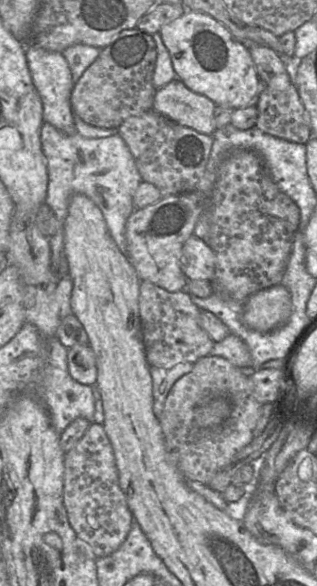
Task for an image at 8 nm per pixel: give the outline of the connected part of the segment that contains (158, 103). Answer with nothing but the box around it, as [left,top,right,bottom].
[152,78,216,135]

